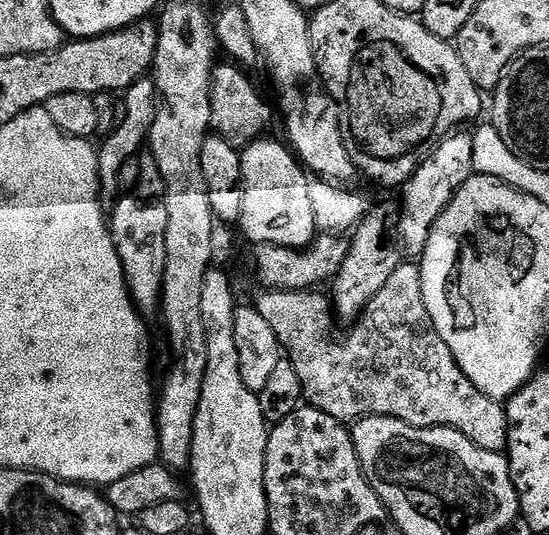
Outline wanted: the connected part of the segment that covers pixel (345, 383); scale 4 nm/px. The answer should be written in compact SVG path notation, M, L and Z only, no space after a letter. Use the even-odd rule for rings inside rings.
M399 262L392 277L388 277L384 289L376 293L366 311L347 330L351 331L343 339L334 339L330 332L332 308L329 298L314 289L263 290L263 295L258 299L257 318L266 323L268 329L272 329L285 358L286 355L290 358L290 367L295 375L293 378L300 388L301 398L303 395L306 398L303 400L315 410L322 411L343 425L353 424L365 419L367 415L383 415L399 419L413 427L451 427L480 449L501 452L506 443L506 414L503 404L477 391L459 370L450 352L432 338L424 322L422 296L418 289L418 269L417 262Z

